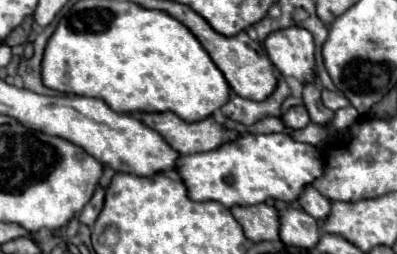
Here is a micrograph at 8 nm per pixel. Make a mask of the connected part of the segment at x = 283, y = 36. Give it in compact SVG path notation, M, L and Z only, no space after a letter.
M306 28L276 30L266 36L264 48L282 76L294 76L302 84L314 80L314 40Z

